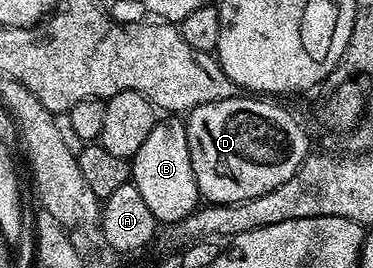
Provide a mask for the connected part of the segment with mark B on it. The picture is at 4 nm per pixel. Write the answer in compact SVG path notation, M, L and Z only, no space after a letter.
M163 117L153 125L149 137L137 149L131 160L131 177L145 205L149 205L153 217L160 223L178 225L200 206L201 196L193 177L193 161L189 153L187 125L179 117Z

